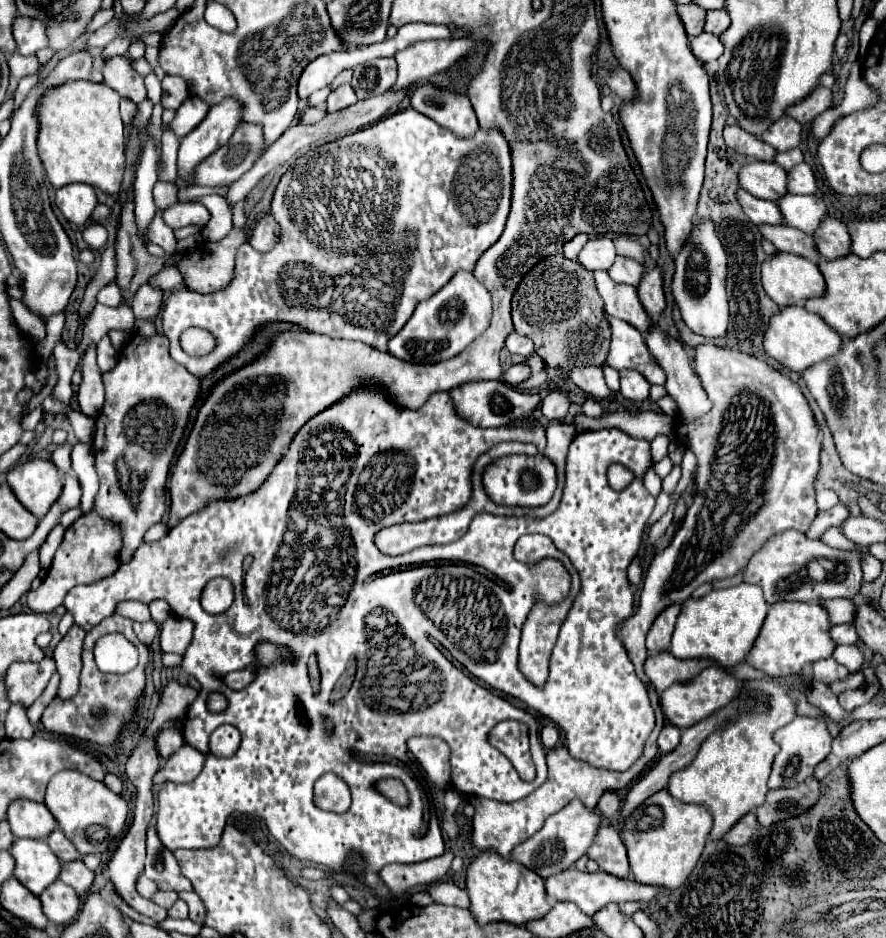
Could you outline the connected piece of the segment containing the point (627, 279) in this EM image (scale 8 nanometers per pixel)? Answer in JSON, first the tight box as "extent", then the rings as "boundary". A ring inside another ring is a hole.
{"extent":[609,255,643,285],"boundary":[[[617,255],[617,261],[609,267],[609,277],[617,283],[627,283],[627,285],[637,285],[641,275],[643,275],[643,265],[631,257]]]}

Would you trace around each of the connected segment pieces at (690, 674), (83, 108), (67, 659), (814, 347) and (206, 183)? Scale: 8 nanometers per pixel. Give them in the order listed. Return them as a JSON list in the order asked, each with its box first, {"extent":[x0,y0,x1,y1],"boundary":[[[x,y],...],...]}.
[{"extent":[645,653,719,691],"boundary":[[[651,653],[645,661],[645,675],[657,687],[657,691],[665,691],[669,685],[677,681],[691,681],[705,667],[719,667],[713,661],[677,661],[673,653]]]},{"extent":[37,81,125,195],"boundary":[[[67,81],[41,97],[41,105],[37,105],[37,151],[47,179],[55,189],[69,183],[87,183],[109,195],[119,193],[125,171],[125,123],[119,115],[119,99],[121,97],[113,89],[93,81]]]},{"extent":[53,625,85,699],"boundary":[[[73,625],[71,631],[59,641],[59,645],[53,651],[53,659],[61,675],[61,685],[59,685],[61,699],[71,699],[79,689],[83,639],[85,639],[85,631],[79,625]]]},{"extent":[763,305,841,373],"boundary":[[[787,305],[781,307],[777,313],[773,313],[763,337],[763,347],[767,355],[781,361],[785,367],[797,373],[805,371],[813,363],[823,361],[825,357],[835,355],[839,351],[839,345],[841,345],[841,335],[833,333],[833,329],[829,329],[829,325],[825,325],[825,321],[817,317],[817,313],[809,313],[799,305]]]},{"extent":[195,121,265,187],"boundary":[[[241,121],[229,143],[215,151],[195,171],[195,183],[201,187],[221,187],[237,181],[261,157],[265,137],[261,125]]]}]

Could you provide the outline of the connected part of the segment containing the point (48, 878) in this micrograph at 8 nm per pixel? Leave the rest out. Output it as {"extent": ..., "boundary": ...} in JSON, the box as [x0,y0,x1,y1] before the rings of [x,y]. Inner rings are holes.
{"extent":[9,839,61,895],"boundary":[[[15,839],[9,853],[15,859],[13,875],[35,895],[53,883],[61,871],[61,861],[43,839]]]}

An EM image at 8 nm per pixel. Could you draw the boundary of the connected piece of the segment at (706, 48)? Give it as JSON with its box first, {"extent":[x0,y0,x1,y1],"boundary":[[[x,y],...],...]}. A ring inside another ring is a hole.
{"extent":[691,33,723,63],"boundary":[[[701,33],[691,39],[691,51],[699,61],[707,63],[707,61],[715,61],[721,57],[723,45],[719,37],[713,37],[711,33]]]}

